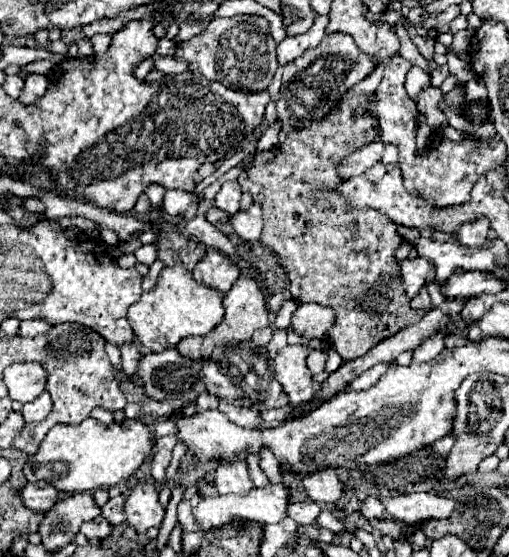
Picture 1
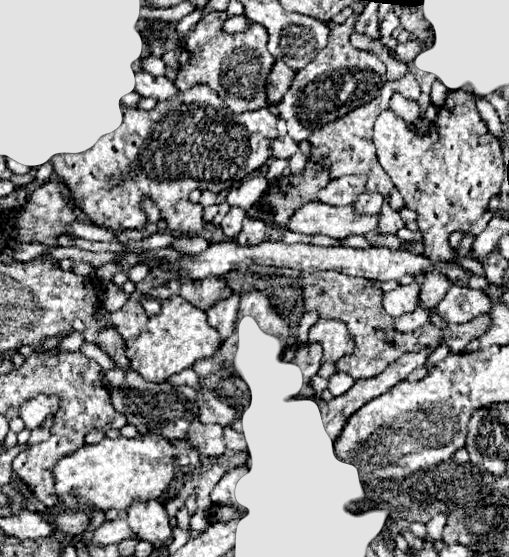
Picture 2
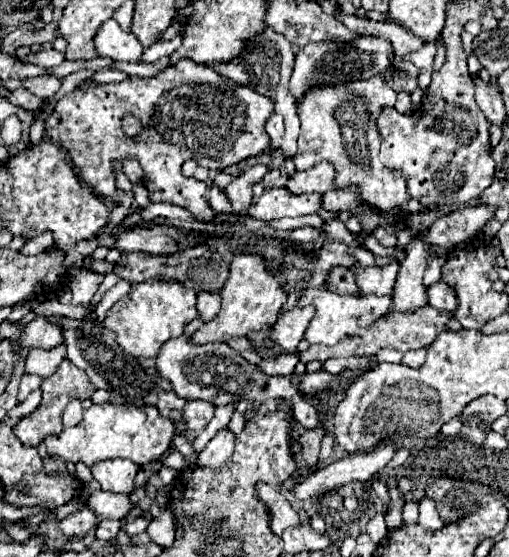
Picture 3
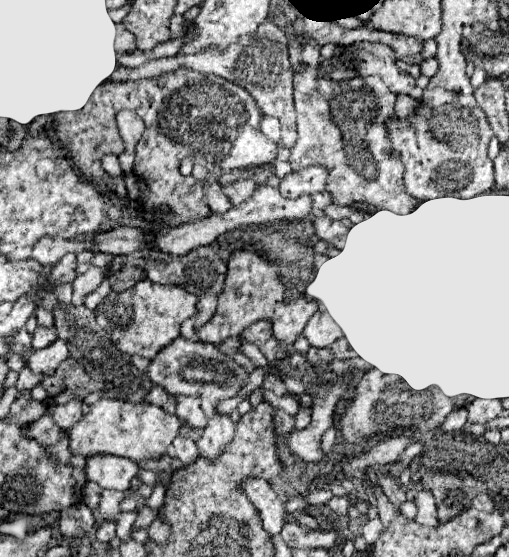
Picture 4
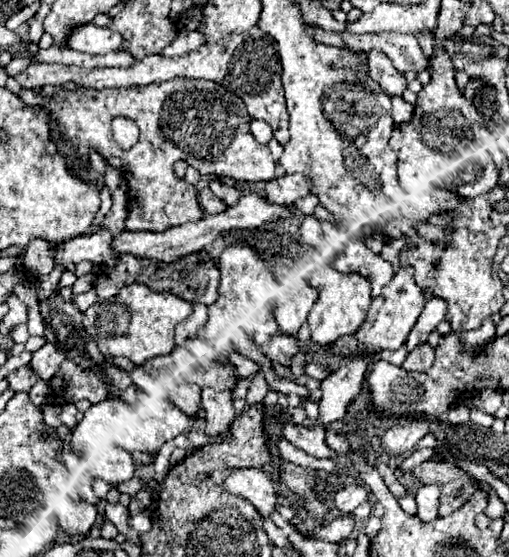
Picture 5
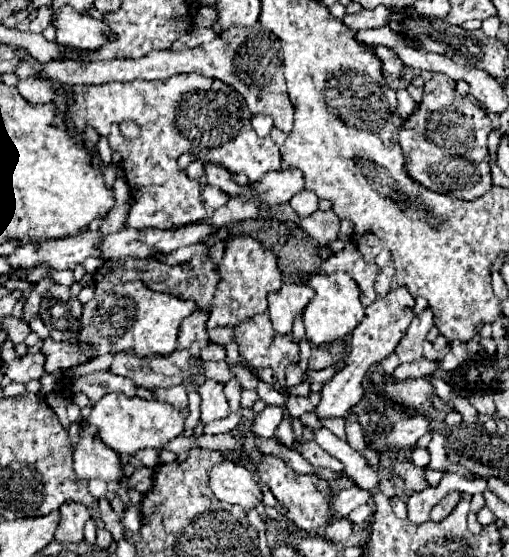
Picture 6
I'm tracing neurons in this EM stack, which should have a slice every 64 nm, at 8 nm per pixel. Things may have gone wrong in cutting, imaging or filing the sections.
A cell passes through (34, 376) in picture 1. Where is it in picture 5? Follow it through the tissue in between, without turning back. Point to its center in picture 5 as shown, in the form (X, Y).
(47, 360)

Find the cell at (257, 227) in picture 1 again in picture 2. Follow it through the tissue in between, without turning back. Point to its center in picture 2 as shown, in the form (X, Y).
(253, 233)

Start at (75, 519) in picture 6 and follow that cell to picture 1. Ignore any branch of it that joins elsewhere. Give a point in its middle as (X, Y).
(99, 528)

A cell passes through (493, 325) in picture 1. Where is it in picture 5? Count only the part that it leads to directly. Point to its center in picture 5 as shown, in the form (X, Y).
(340, 121)

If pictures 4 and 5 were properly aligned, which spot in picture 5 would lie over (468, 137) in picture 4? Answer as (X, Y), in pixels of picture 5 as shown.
(465, 143)

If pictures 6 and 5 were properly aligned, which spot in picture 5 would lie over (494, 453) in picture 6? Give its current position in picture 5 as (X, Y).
(499, 449)

